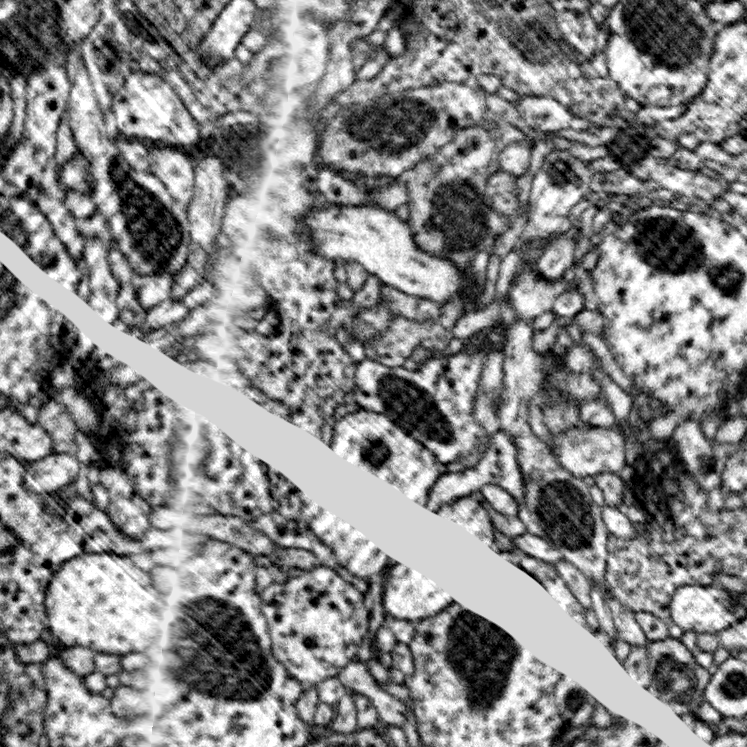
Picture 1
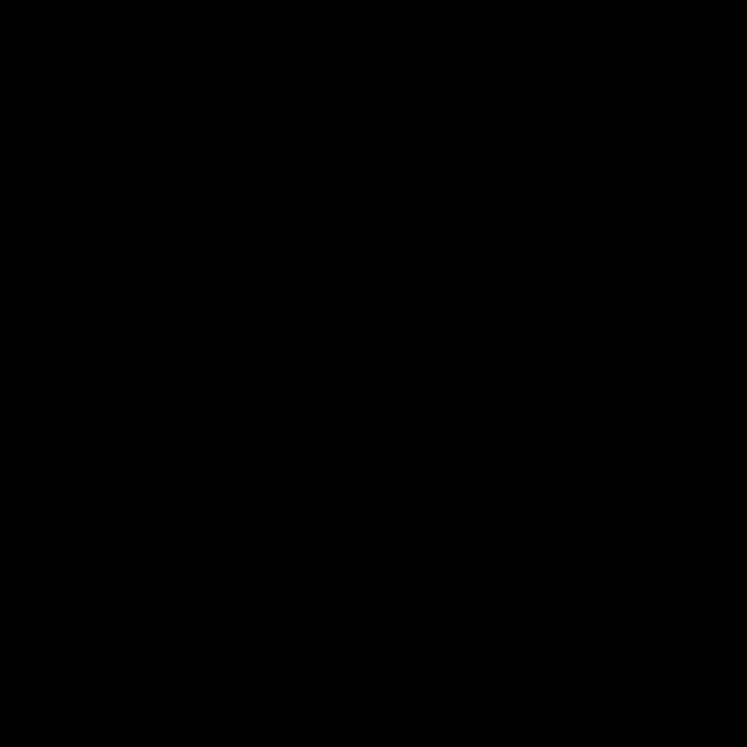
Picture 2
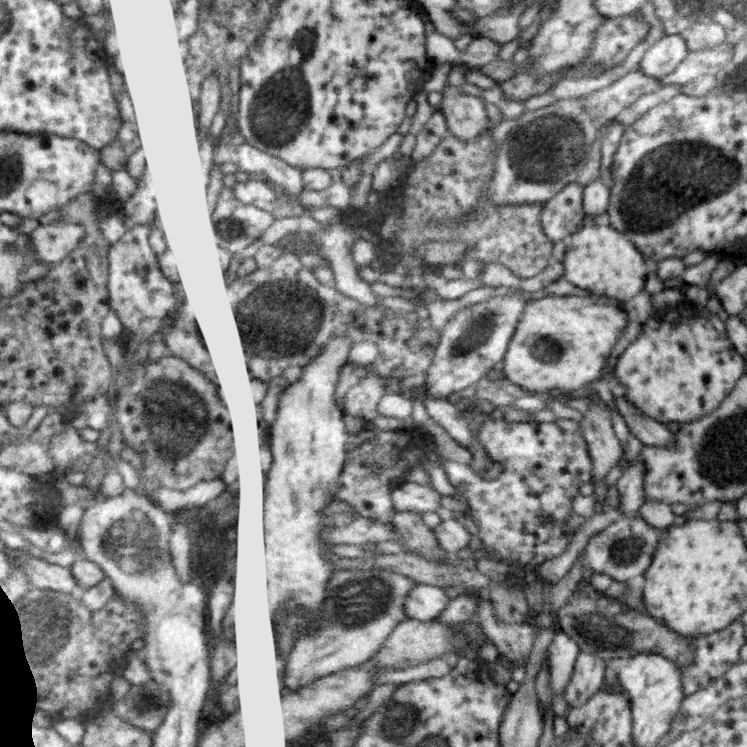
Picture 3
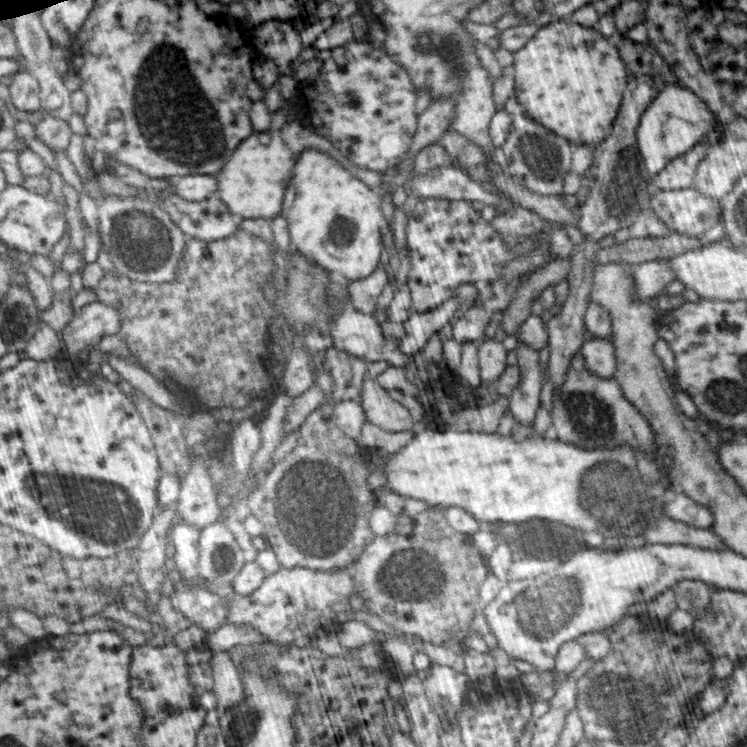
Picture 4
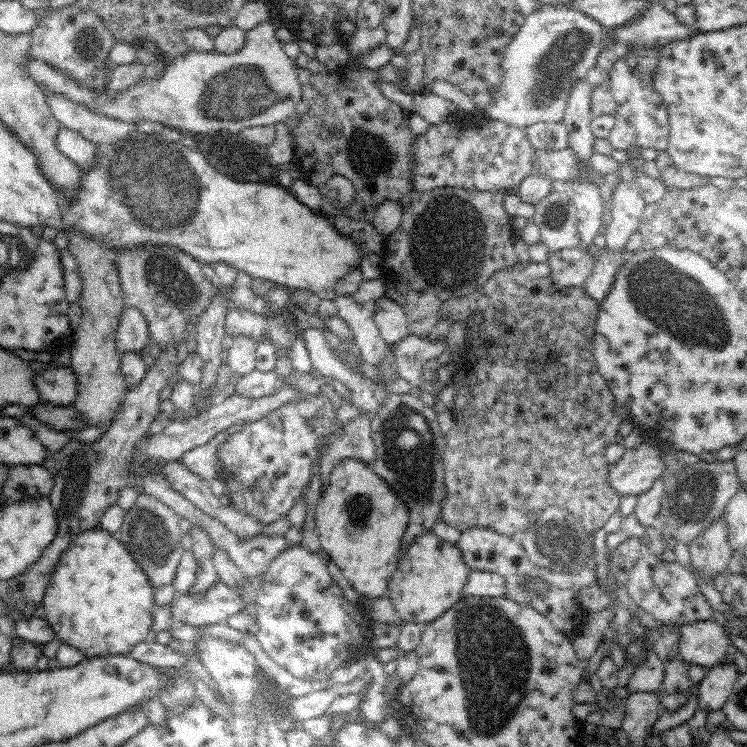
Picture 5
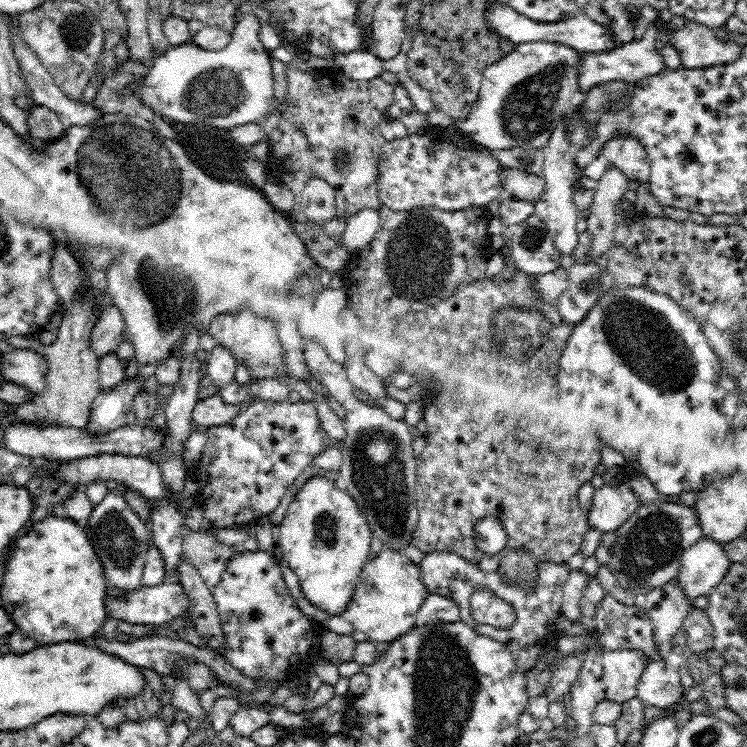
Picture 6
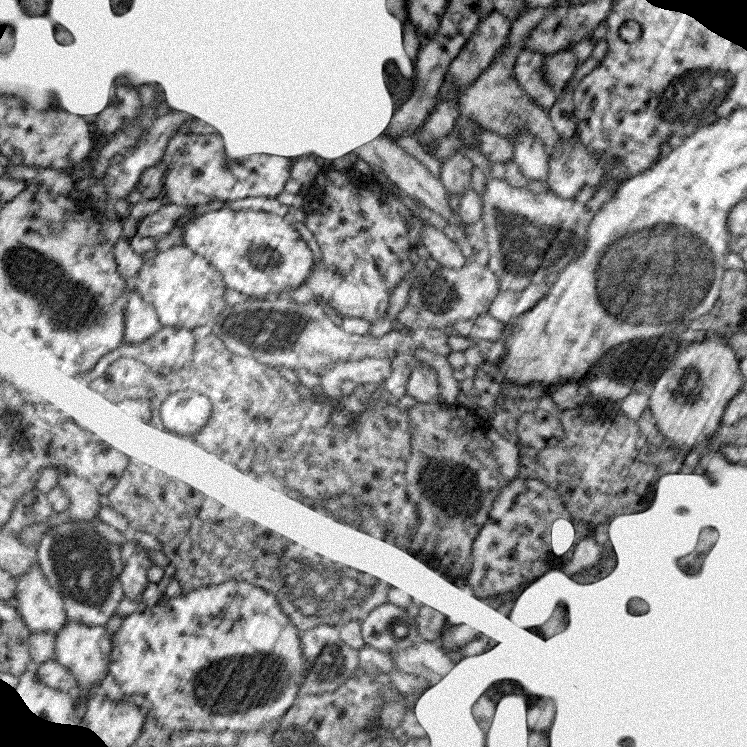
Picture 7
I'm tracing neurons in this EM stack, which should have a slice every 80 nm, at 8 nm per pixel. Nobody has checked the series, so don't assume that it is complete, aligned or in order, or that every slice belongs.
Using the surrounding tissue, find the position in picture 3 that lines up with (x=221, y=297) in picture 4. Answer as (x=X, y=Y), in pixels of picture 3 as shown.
(x=489, y=227)

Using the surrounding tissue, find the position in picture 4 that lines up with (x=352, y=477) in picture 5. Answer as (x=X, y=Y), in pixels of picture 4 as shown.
(x=354, y=255)

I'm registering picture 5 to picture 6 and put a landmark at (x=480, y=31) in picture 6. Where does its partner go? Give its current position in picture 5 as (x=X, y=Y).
(x=491, y=14)

